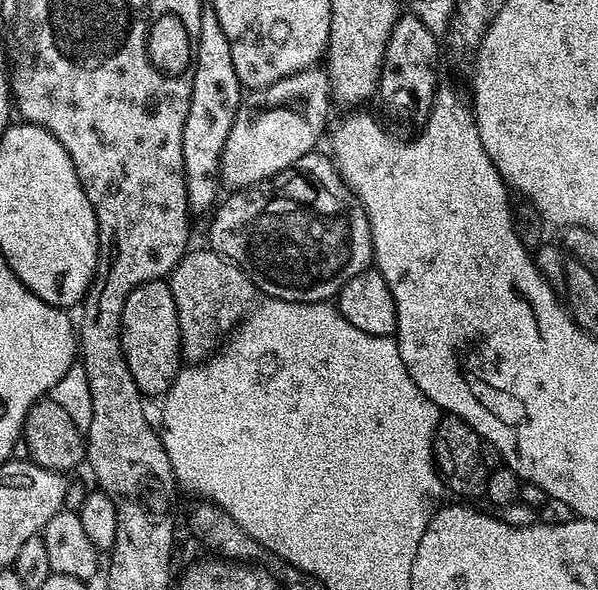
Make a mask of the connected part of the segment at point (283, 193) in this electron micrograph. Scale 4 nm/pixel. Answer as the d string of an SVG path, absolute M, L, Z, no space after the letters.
M310 153L303 156L298 163L294 163L286 171L280 171L278 175L272 175L270 179L260 179L258 183L250 183L240 189L234 190L230 194L233 196L221 208L218 206L212 212L212 215L214 214L213 224L209 227L208 246L216 255L229 260L230 263L240 268L242 272L250 271L251 274L258 275L259 278L266 279L269 283L274 283L277 286L274 291L271 291L272 298L274 299L286 299L292 303L324 303L332 300L337 292L341 290L342 285L347 281L351 281L351 277L355 277L360 271L366 270L375 259L370 215L363 204L361 204L357 191L346 182L342 172L339 170L338 164L330 156L329 160L327 156L317 154Z

